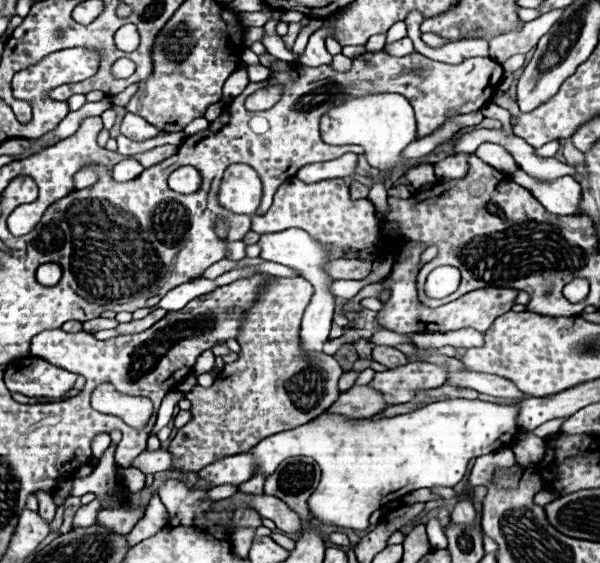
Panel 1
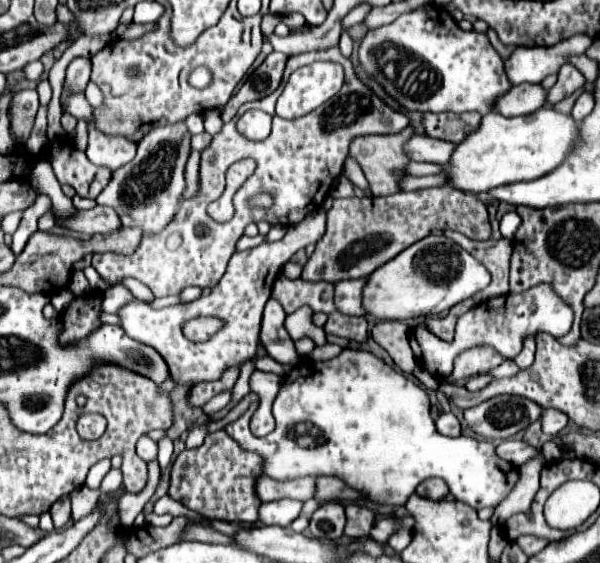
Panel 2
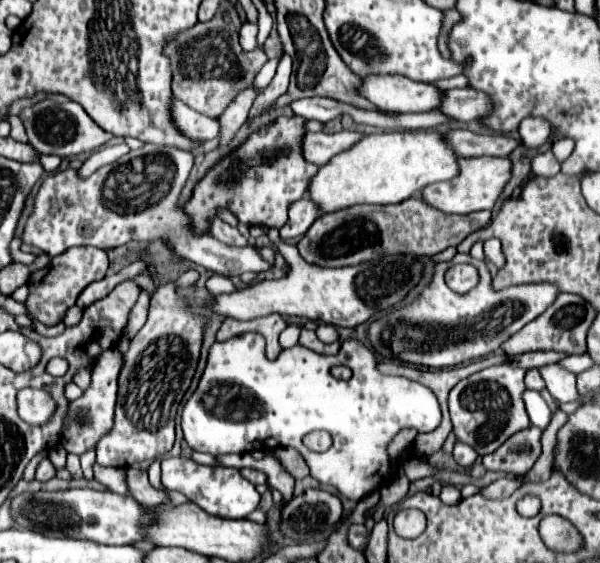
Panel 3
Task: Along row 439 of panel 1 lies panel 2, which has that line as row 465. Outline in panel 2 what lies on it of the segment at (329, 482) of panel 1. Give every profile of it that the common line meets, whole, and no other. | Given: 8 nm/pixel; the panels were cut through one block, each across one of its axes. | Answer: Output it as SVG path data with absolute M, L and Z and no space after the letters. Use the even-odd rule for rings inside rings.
M346 348L346 350L342 350L340 356L328 360L328 362L312 362L308 358L302 360L296 366L296 370L292 374L288 374L284 378L284 382L282 382L282 388L280 388L280 392L278 392L278 396L274 400L274 406L272 406L272 414L276 418L276 428L274 428L274 432L270 432L264 438L258 438L254 434L250 434L250 428L248 428L248 422L250 422L252 414L256 412L256 408L258 408L258 402L252 402L250 408L236 422L232 422L232 424L226 426L226 432L236 442L240 442L240 446L244 446L244 450L252 450L252 452L260 454L264 458L264 472L266 472L266 476L270 476L274 480L288 480L288 478L298 478L298 476L338 476L338 478L344 478L346 482L350 482L350 486L356 486L356 490L364 490L368 494L368 498L374 500L374 502L378 502L378 504L398 504L398 506L402 506L414 494L414 490L416 490L418 484L422 484L428 478L442 478L446 482L450 494L456 500L472 506L474 510L480 510L480 508L496 508L512 492L510 480L508 480L510 476L500 468L500 458L494 452L494 444L490 444L486 440L478 442L478 440L468 438L468 436L448 438L448 436L438 434L436 428L434 428L434 420L430 416L430 400L428 400L426 390L422 386L418 386L414 380L406 378L404 374L400 374L394 368L390 368L388 364L384 364L374 354L364 352L364 350L350 350L350 348Z

